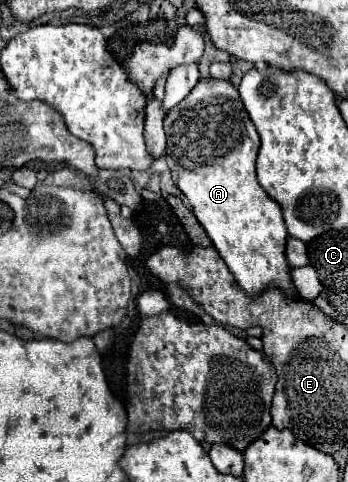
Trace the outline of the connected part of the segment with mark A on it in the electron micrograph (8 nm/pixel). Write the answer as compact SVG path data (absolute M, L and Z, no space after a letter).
M201 80L191 94L175 106L165 116L165 134L167 134L167 164L173 174L173 182L189 200L193 214L205 228L207 236L213 240L219 256L227 262L231 274L239 282L239 286L257 294L267 288L267 284L277 284L289 298L297 296L289 280L289 264L285 260L285 240L287 230L281 216L281 208L275 200L267 196L267 192L259 186L255 176L255 160L259 152L259 134L243 108L237 88L225 80Z

